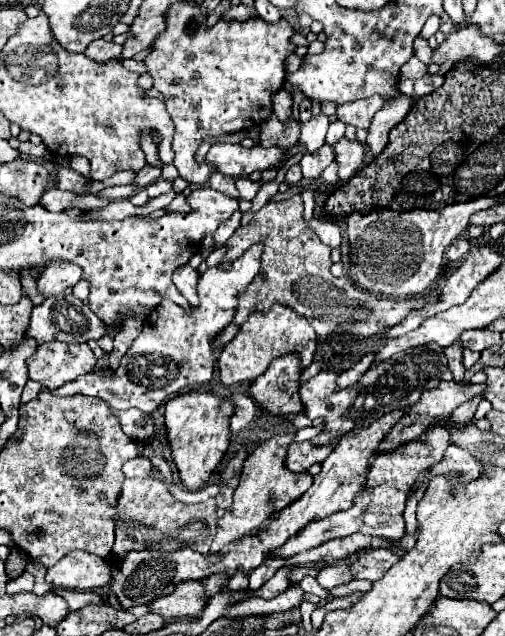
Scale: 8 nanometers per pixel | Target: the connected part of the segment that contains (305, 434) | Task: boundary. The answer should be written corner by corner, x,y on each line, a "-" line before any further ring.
319,424
319,426
307,426
307,428
301,428
301,430
297,430
297,442
305,442
305,440
311,440
311,438
315,438
321,430
325,428
325,424

